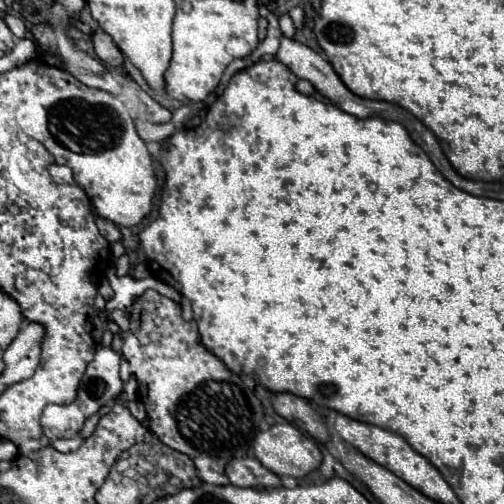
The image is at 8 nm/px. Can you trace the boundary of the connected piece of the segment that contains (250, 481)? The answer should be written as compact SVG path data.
M244 456L234 458L226 466L226 478L234 486L252 486L252 488L270 488L280 486L280 478L264 468L256 458Z

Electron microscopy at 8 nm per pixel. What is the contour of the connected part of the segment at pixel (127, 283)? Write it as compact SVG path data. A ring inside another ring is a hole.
M114 272L108 274L108 280L112 284L112 290L114 290L114 298L108 300L106 304L106 312L112 312L116 308L130 308L132 302L142 296L146 290L156 290L160 292L162 296L174 300L174 302L180 302L182 296L168 284L164 284L162 280L158 278L144 278L144 280L134 280L132 276L116 276Z

